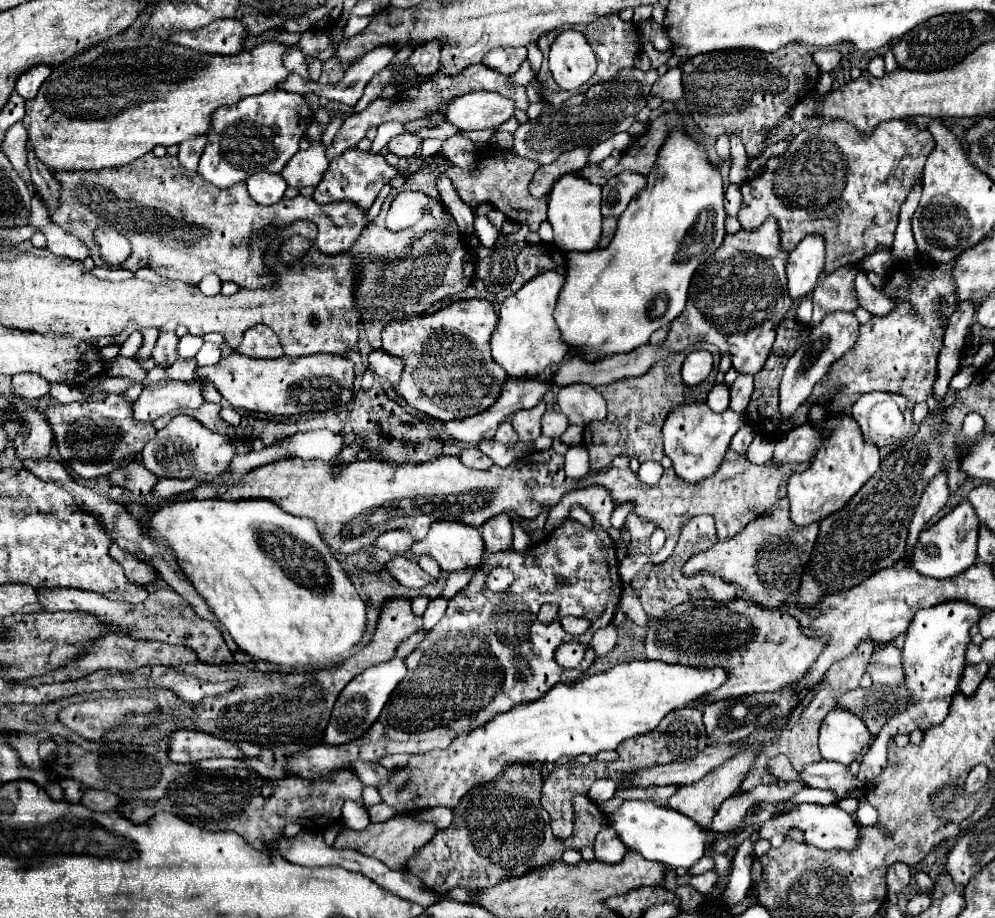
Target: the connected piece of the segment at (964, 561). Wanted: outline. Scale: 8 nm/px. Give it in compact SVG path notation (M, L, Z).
M965 500L957 508L953 508L945 518L941 518L937 524L929 526L919 534L919 544L915 546L909 566L923 576L941 578L941 580L955 578L977 560L977 532L979 532L979 520L971 504L967 504Z

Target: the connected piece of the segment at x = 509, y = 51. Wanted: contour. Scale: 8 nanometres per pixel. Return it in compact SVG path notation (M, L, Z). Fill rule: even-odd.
M493 48L483 56L483 64L503 76L515 74L527 60L527 48Z

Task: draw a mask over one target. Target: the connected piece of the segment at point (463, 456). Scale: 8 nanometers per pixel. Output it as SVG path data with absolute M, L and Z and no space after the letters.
M467 448L467 450L463 450L459 454L459 460L467 468L475 468L475 470L489 470L493 466L493 462L479 448Z

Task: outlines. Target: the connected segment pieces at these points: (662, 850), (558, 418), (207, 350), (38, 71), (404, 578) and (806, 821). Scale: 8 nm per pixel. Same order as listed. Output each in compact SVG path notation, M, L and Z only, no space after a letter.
M625 800L613 814L609 814L609 824L615 828L627 850L635 850L643 858L667 864L669 868L691 868L703 858L705 844L715 840L711 830L699 828L691 818L643 800Z
M545 412L543 414L543 434L549 438L559 438L567 430L569 422L561 412Z
M205 342L205 344L201 346L201 350L197 352L195 360L197 360L197 366L201 366L201 368L203 368L203 366L211 366L211 364L215 364L215 362L221 360L221 352L219 352L217 344Z
M37 64L35 68L29 68L23 76L19 76L15 90L17 90L25 100L35 98L39 86L47 80L47 76L51 74L51 70L53 70L53 68L47 66L47 64Z
M395 556L391 562L387 562L387 570L407 588L423 588L437 582L437 578L423 572L415 560L405 556Z
M795 804L783 816L772 818L765 823L767 834L762 834L762 827L758 833L760 838L770 840L777 833L789 836L791 830L803 832L807 844L813 844L813 846L823 848L823 850L831 850L831 848L847 848L849 850L849 848L853 848L857 844L857 836L859 836L859 828L851 820L851 814L843 812L837 804L831 804L831 806Z

